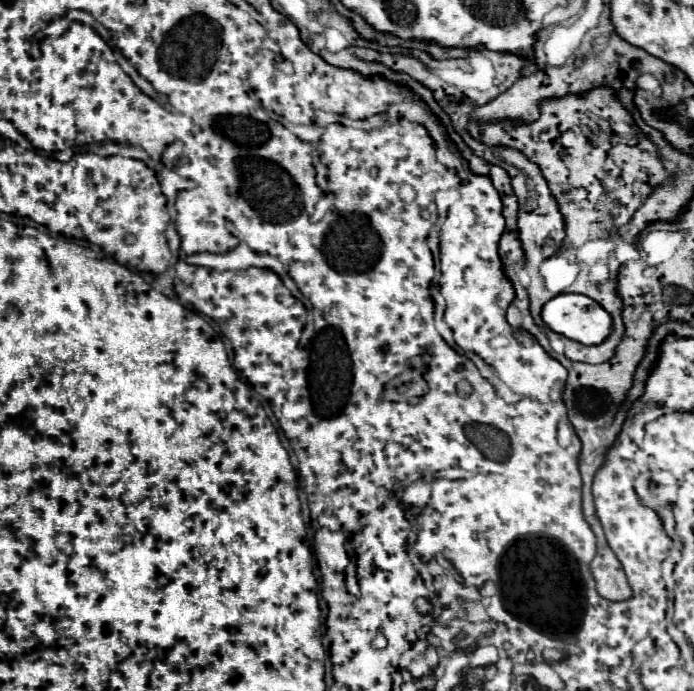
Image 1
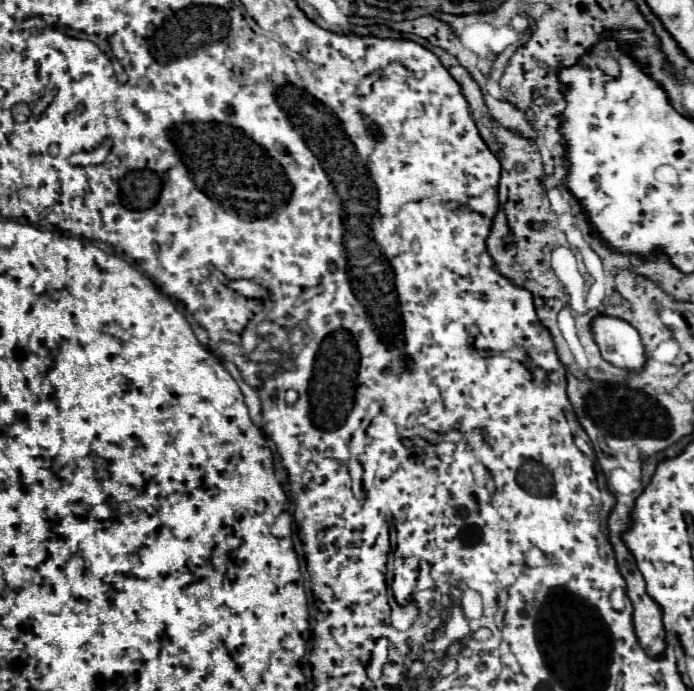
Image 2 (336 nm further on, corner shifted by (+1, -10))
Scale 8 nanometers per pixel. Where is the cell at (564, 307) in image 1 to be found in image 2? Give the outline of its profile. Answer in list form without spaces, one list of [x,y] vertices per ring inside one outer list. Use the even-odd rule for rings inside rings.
[[[598,314],[590,322],[590,332],[606,362],[628,370],[638,370],[644,366],[644,346],[636,328],[632,328],[626,320]]]

